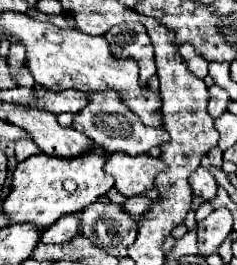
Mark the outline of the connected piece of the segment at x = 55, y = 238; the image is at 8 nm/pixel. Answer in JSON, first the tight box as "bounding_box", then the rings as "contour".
{"bounding_box":[41,214,79,244],"contour":[[[65,214],[65,218],[59,218],[49,230],[43,230],[41,242],[43,244],[63,244],[69,242],[77,234],[79,220],[73,214]]]}

